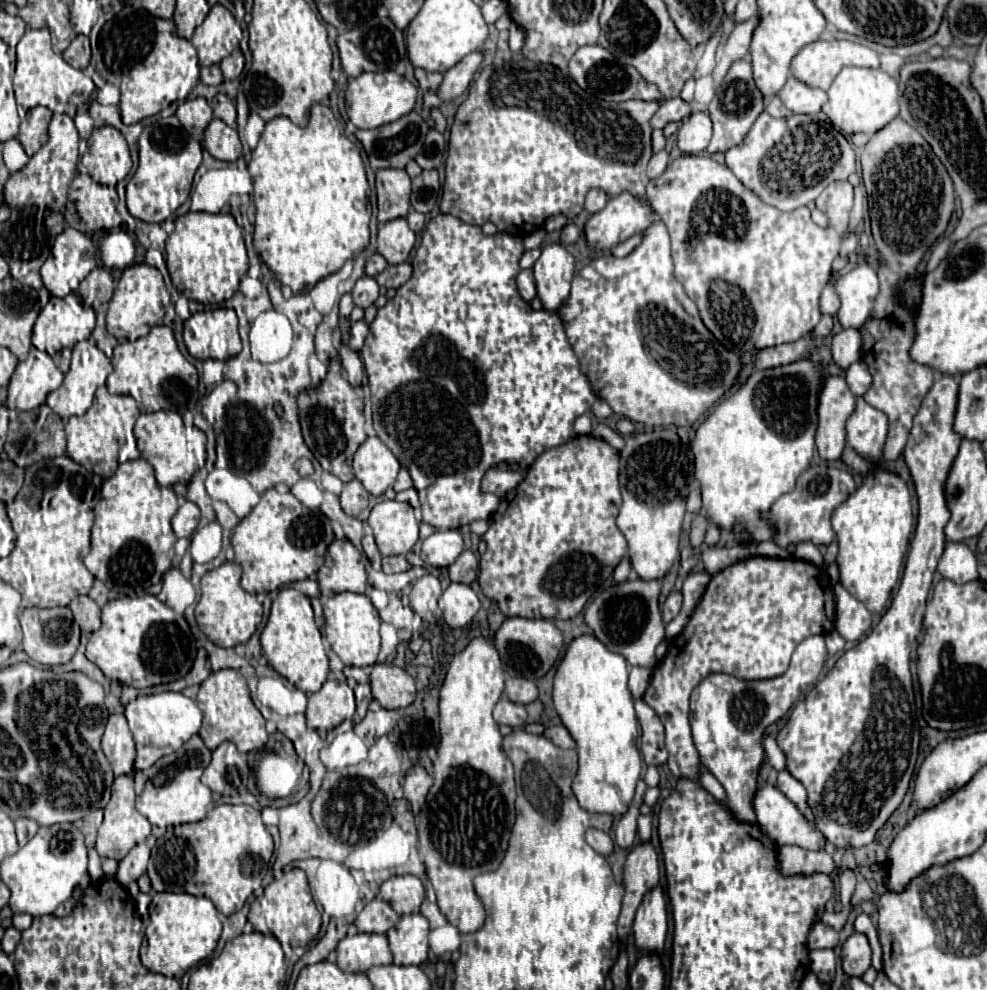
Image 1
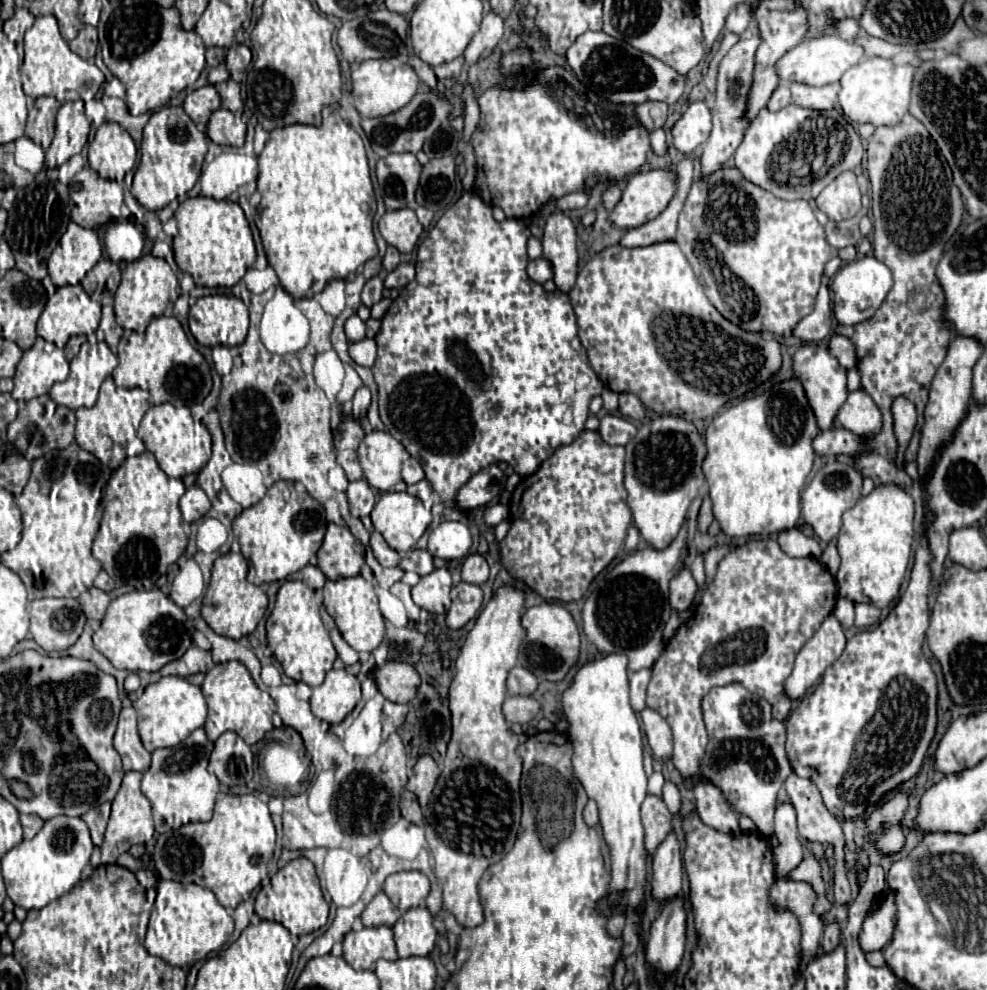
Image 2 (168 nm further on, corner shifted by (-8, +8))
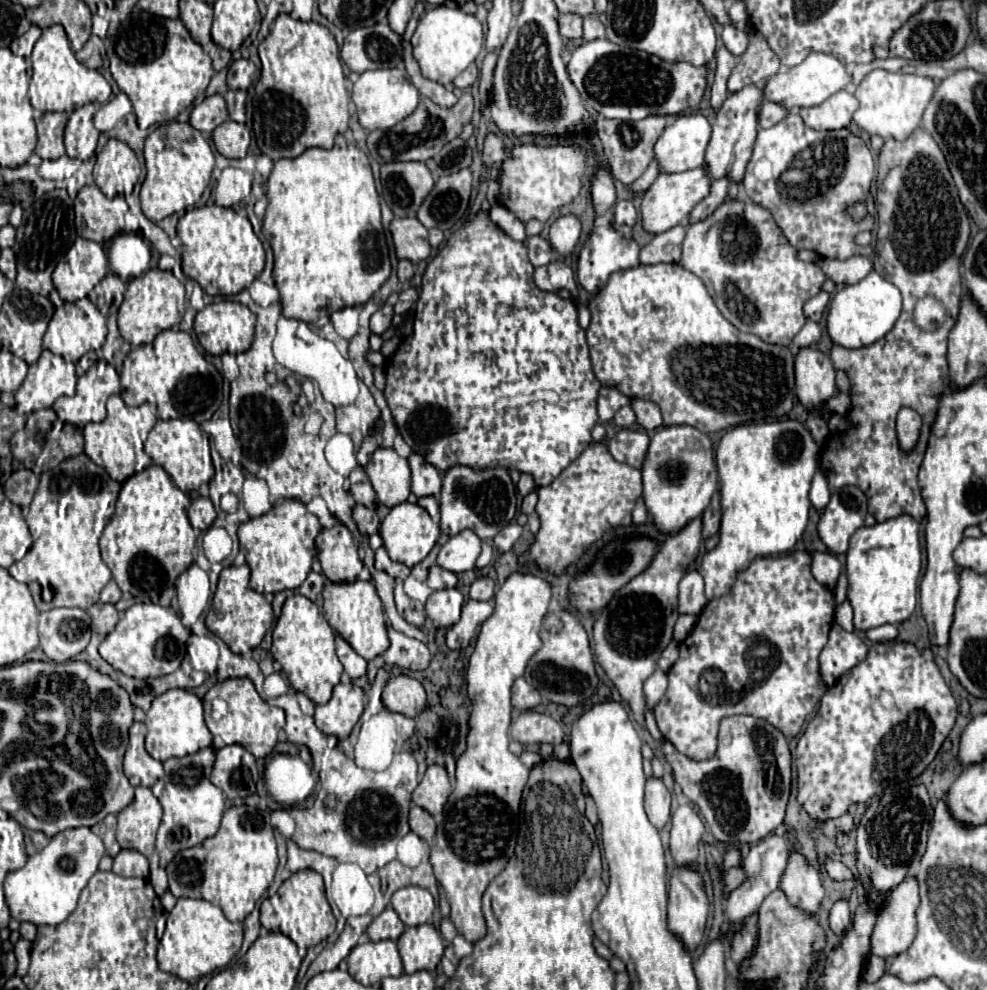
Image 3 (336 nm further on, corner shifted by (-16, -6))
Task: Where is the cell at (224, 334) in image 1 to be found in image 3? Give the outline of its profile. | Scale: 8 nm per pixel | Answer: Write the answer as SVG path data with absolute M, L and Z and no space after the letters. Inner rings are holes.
M218 301L206 305L194 319L194 331L198 335L198 343L212 355L222 355L222 353L234 353L238 355L240 351L248 351L252 345L254 337L254 313L236 301Z

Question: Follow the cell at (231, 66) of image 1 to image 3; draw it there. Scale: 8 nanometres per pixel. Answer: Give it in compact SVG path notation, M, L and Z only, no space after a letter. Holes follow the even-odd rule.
M238 59L228 67L228 87L246 91L259 75L259 69L248 59Z

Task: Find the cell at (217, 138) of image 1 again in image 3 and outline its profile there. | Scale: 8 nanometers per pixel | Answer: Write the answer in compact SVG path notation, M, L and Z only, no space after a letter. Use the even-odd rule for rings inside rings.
M224 121L218 125L212 133L214 145L218 153L222 153L228 159L242 159L246 157L248 145L250 145L250 133L244 125L234 121Z

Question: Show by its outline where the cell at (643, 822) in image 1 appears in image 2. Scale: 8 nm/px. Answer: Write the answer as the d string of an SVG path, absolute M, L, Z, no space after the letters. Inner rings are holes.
M654 772L648 778L648 793L655 796L662 796L662 788L665 778L661 772Z

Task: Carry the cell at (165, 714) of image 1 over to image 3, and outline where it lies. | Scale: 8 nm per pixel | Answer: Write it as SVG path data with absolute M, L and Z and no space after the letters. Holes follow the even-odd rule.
M170 689L170 691L158 695L152 701L152 707L146 713L144 723L148 727L148 735L146 735L148 753L158 761L166 761L170 757L192 755L204 747L212 745L212 733L208 731L208 727L204 723L202 701L194 693L184 691L184 689Z

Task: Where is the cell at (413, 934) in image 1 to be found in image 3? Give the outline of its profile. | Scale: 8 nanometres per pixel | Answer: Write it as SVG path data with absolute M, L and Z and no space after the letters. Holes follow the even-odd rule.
M430 925L408 927L398 939L398 951L402 957L402 965L406 965L406 973L416 971L434 971L442 959L444 943L440 933Z

